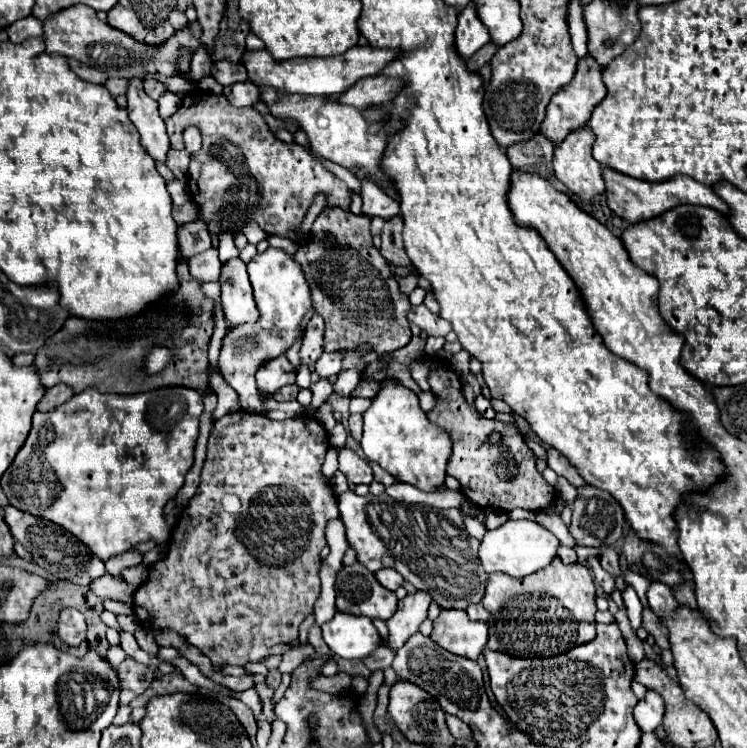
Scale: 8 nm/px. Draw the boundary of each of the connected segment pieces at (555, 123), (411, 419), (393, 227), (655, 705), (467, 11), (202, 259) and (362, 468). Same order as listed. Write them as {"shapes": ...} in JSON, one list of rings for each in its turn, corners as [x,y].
{"shapes":[[[[584,56],[578,62],[578,70],[576,70],[572,82],[550,100],[550,106],[546,110],[546,118],[540,126],[540,134],[548,136],[550,142],[554,142],[558,146],[572,130],[582,128],[590,120],[594,106],[598,106],[598,102],[602,102],[604,96],[606,96],[606,86],[602,82],[602,66],[598,66],[598,62],[594,62],[594,58]]],[[[394,378],[384,380],[362,418],[364,436],[360,446],[368,460],[380,464],[400,482],[414,484],[416,488],[426,492],[432,492],[436,486],[444,484],[446,462],[452,446],[450,438],[438,426],[430,424],[426,412],[420,408],[418,396],[412,390],[398,384],[398,380]]],[[[394,216],[390,220],[386,220],[384,230],[382,230],[382,248],[380,248],[382,256],[396,264],[396,266],[410,266],[410,260],[404,252],[404,244],[402,244],[402,218]]],[[[650,690],[634,708],[634,720],[642,732],[654,732],[662,724],[664,702],[658,696],[660,694]]],[[[470,2],[460,12],[458,28],[454,36],[456,36],[456,48],[464,58],[470,58],[490,40],[490,32],[486,30],[486,26],[482,26],[482,20],[478,18],[478,10],[474,10],[474,2]]],[[[214,248],[188,258],[186,264],[188,264],[190,274],[194,278],[198,278],[198,282],[210,282],[220,276],[222,262],[218,260],[218,250],[214,250]]],[[[346,446],[338,452],[338,470],[348,478],[348,482],[354,484],[370,484],[374,480],[368,460],[360,458],[354,450]]]]}

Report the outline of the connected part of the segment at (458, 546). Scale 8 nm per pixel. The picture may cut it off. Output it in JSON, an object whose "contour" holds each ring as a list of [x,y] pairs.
{"contour":[[[346,490],[338,496],[338,506],[342,506],[342,522],[346,526],[348,544],[356,552],[356,560],[362,562],[368,570],[380,570],[386,566],[396,568],[404,576],[404,580],[408,580],[416,590],[428,592],[432,600],[442,608],[466,610],[470,604],[478,604],[482,600],[488,574],[482,570],[478,558],[480,542],[474,538],[470,540],[458,508],[440,510],[424,504],[396,502],[388,494],[382,494],[378,498],[374,494],[358,496],[352,490]]]}

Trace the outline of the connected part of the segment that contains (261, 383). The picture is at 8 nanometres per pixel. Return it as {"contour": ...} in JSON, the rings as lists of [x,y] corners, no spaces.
{"contour":[[[286,356],[266,362],[256,374],[258,390],[264,390],[264,392],[276,392],[282,386],[294,384],[294,382],[296,382],[296,368],[288,362]]]}

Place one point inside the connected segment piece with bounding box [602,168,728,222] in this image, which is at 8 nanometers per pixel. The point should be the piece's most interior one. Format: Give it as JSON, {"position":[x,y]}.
{"position":[634,200]}

